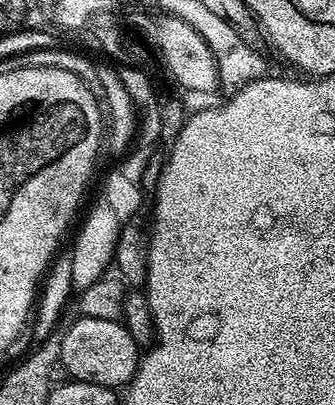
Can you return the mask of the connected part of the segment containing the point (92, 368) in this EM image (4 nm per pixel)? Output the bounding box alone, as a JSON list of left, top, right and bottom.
[59,315,140,389]

